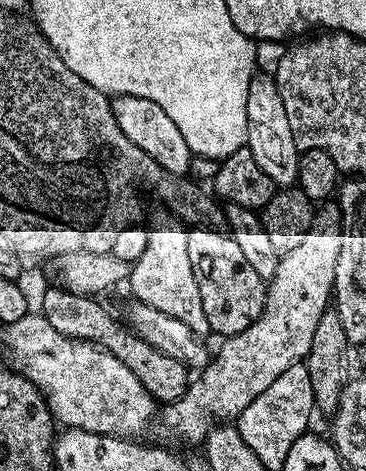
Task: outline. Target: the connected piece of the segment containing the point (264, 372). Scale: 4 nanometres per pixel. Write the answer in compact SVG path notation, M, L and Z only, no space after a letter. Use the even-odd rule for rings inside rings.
M333 207L326 208L317 213L314 227L304 234L304 238L293 250L281 253L281 260L276 266L275 276L268 281L266 289L266 301L262 316L248 326L248 330L240 330L240 334L227 336L221 341L218 352L213 355L212 361L197 373L196 378L191 379L186 393L178 400L171 400L161 409L160 424L167 428L178 440L186 444L201 445L206 435L216 422L233 421L243 412L250 403L284 370L288 370L294 364L305 361L308 350L312 350L312 333L316 331L316 325L324 315L327 308L331 307L334 294L334 279L336 278L336 258L340 258L340 242L342 241L342 230L340 227L340 216Z

